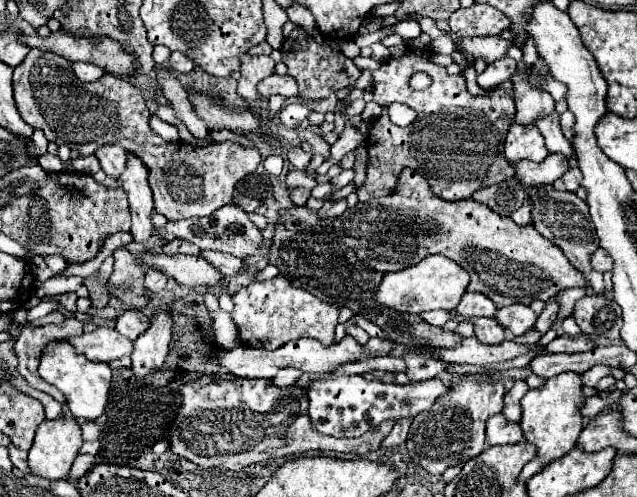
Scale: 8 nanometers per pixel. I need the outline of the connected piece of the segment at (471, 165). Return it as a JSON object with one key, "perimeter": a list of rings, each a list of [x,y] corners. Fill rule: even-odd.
{"perimeter":[[[411,51],[401,59],[389,59],[381,63],[379,69],[373,71],[373,93],[375,93],[375,103],[383,105],[383,113],[371,123],[369,127],[369,137],[367,137],[367,153],[369,153],[369,165],[367,165],[367,179],[363,187],[358,190],[360,202],[367,202],[375,197],[383,197],[395,189],[397,175],[403,167],[411,167],[423,177],[427,177],[433,193],[445,201],[459,201],[459,199],[469,199],[475,191],[487,189],[491,185],[497,185],[501,181],[507,181],[513,177],[513,167],[511,163],[503,157],[503,141],[509,125],[513,123],[515,117],[515,103],[513,103],[513,85],[511,81],[499,85],[491,95],[487,97],[473,97],[467,91],[465,77],[463,75],[447,75],[445,67],[433,65],[429,51]],[[425,71],[431,77],[431,87],[423,91],[415,91],[407,85],[407,79],[417,73]],[[389,101],[401,101],[415,109],[419,115],[409,127],[397,127],[391,123],[385,105]]]}

